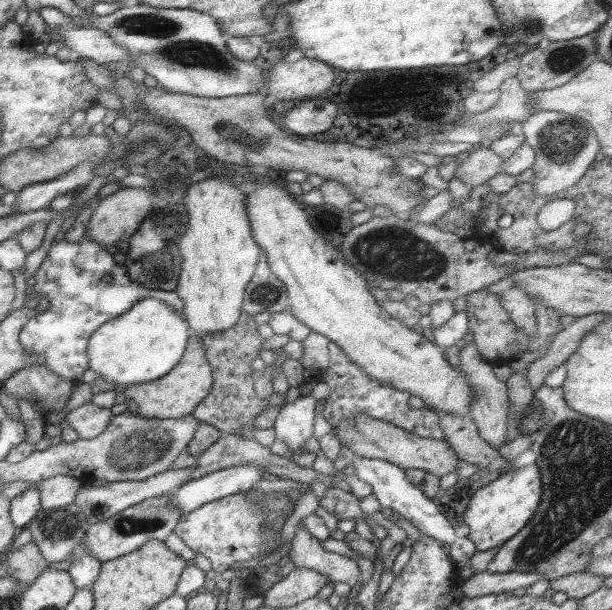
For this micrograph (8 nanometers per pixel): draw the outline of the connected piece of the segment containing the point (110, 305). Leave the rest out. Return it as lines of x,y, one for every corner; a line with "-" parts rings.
85,237
74,243
64,240
51,243
45,259
31,278
28,291
46,297
49,305
47,310
23,324
17,340
24,350
38,356
38,365
73,385
81,383
82,374
88,369
85,350
90,335
107,320
124,314
139,300
161,300
178,316
184,317
183,302
176,291
144,288
129,277
127,268
116,263
106,248

